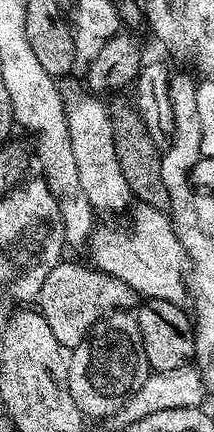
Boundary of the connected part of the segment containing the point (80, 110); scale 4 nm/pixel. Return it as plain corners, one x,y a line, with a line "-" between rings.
90,93
70,94
65,98
67,115
67,135
73,148
73,157
77,159
77,176
81,188
85,188
85,196
89,196
89,204
96,212
108,210
115,214
133,202
129,188
129,180
125,180
125,172
121,172
121,160
117,160
117,144
115,143
115,119
112,111
107,111
100,97

